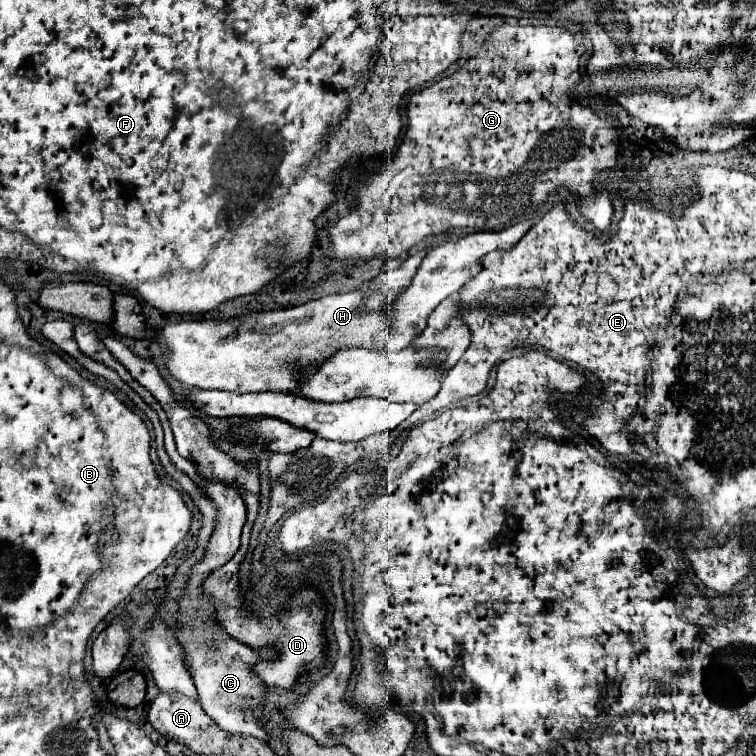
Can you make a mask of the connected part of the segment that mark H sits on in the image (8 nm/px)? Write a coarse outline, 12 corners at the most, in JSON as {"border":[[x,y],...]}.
{"border":[[533,226],[443,242],[379,312],[359,288],[233,320],[167,324],[195,388],[293,388],[293,360],[399,352],[429,312]]}

